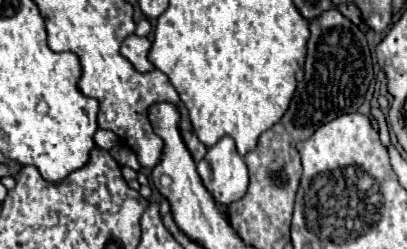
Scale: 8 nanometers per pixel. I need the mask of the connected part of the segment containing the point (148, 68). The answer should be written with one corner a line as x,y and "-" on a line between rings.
128,36
128,38
122,42
120,54
124,54
124,58
128,58
138,72
152,72
152,70
154,70
154,64
148,60
150,48
152,48
152,44
150,44
148,38

